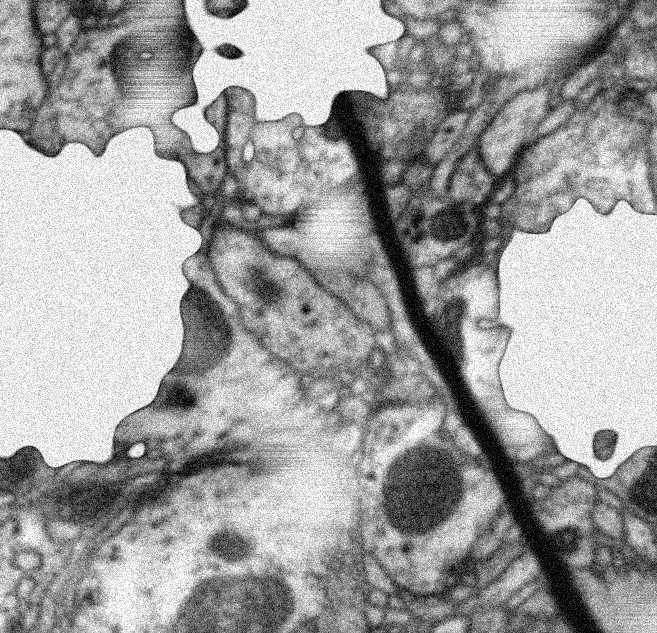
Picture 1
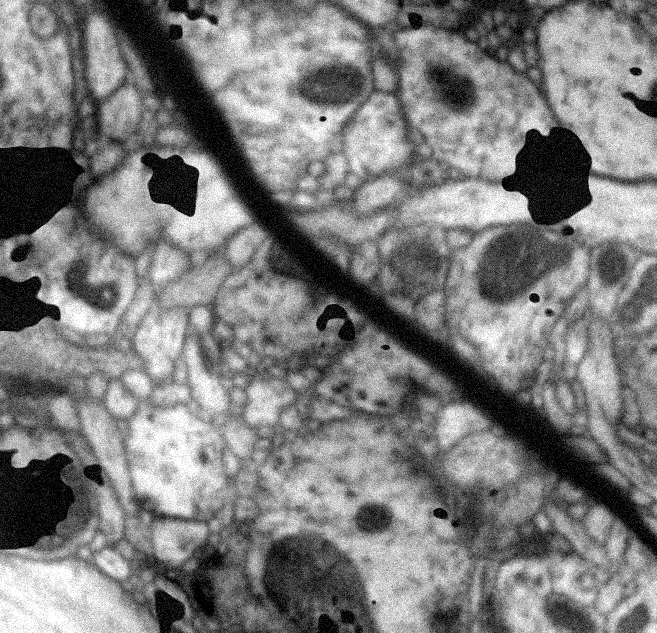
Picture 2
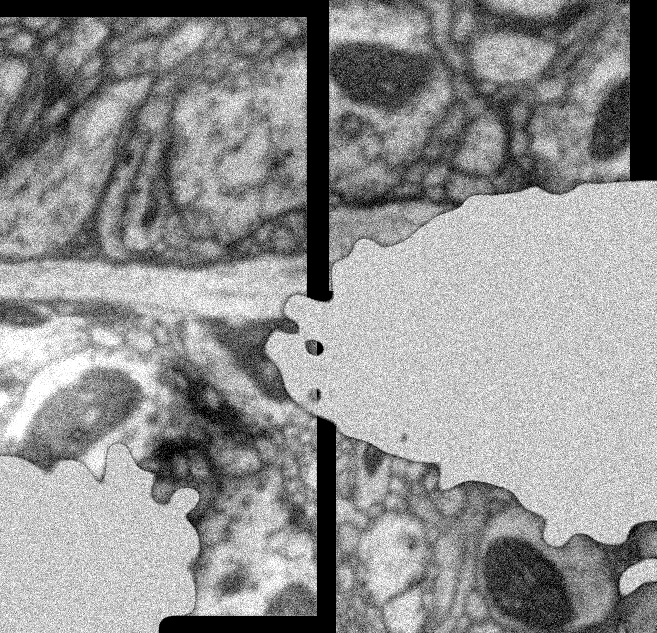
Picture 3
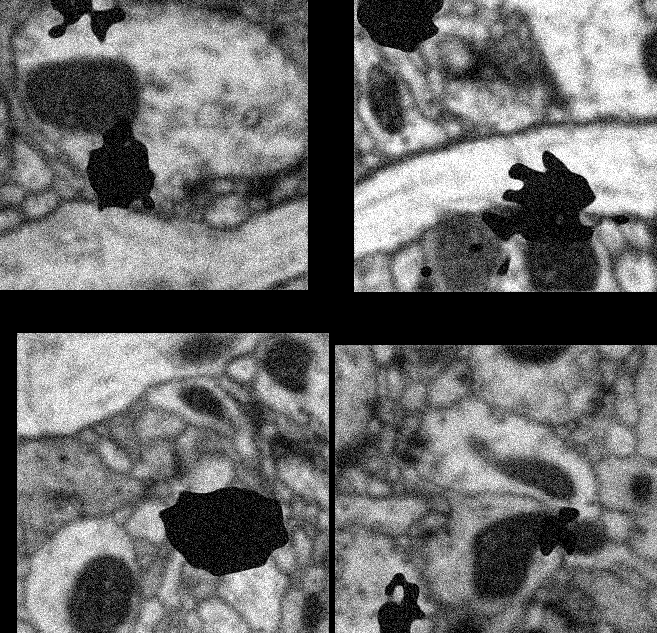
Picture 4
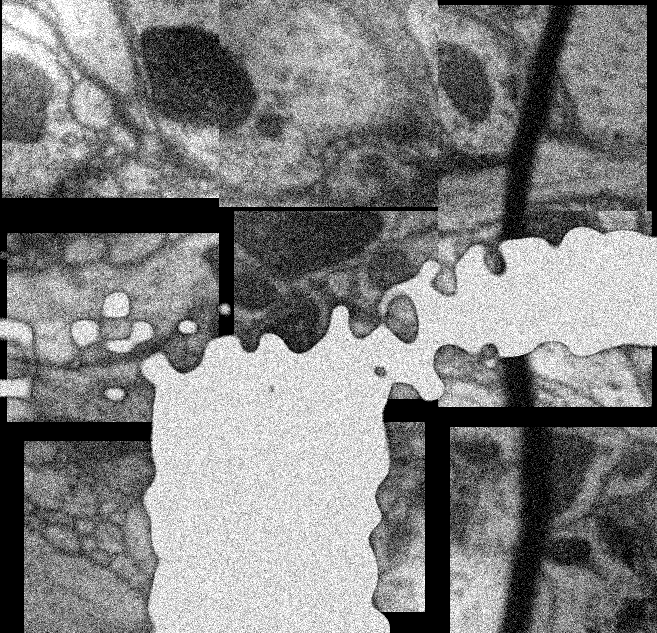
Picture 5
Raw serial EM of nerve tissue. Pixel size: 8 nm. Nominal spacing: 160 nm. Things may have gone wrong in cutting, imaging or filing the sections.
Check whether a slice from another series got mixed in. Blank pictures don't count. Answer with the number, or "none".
none

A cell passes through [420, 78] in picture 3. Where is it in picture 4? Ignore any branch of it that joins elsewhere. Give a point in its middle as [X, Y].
[136, 96]

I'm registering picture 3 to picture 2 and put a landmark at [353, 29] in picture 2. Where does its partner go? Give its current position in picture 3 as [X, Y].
[170, 84]

